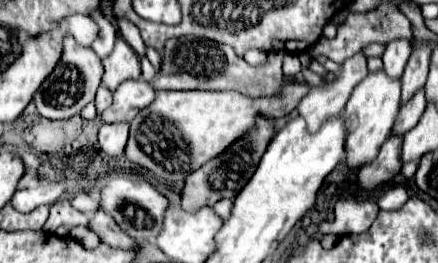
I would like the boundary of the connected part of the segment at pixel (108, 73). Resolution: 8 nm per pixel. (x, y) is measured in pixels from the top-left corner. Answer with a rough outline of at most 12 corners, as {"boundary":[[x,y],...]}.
{"boundary":[[119,36],[103,60],[101,84],[111,92],[139,78],[139,56]]}

